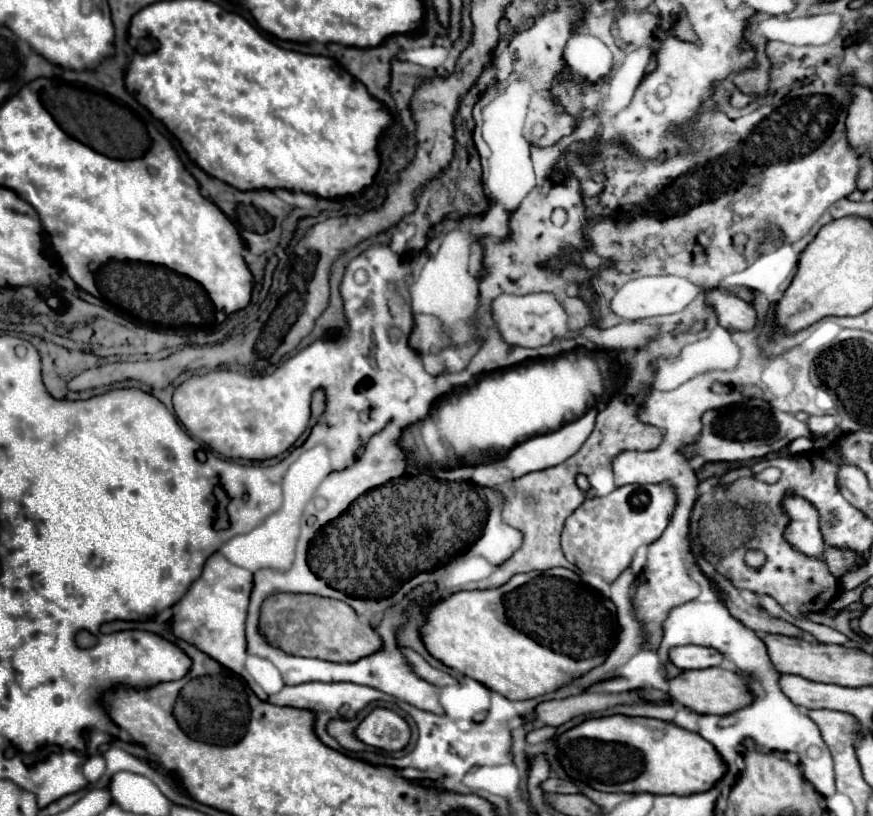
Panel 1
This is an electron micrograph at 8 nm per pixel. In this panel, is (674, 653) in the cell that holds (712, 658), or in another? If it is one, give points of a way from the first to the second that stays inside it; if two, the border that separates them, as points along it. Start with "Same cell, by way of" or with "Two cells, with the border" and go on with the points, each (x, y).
Same cell, by way of (700, 657), (690, 652)

